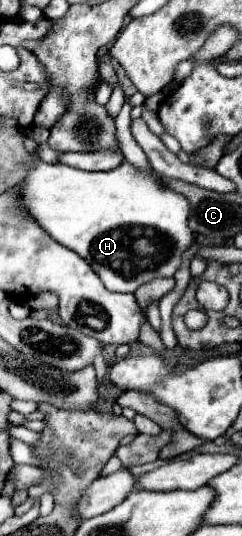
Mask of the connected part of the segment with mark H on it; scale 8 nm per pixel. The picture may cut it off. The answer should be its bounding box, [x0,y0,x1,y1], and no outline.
[21,154,195,292]

